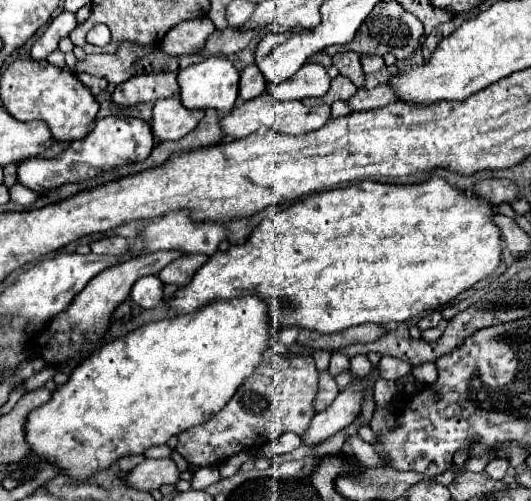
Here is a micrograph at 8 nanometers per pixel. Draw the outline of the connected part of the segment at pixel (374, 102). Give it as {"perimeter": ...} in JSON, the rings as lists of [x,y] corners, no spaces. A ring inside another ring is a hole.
{"perimeter":[[[385,84],[373,88],[373,90],[365,90],[359,88],[349,100],[347,104],[351,106],[351,112],[365,112],[365,110],[375,110],[375,108],[383,108],[387,104],[391,104],[395,100],[395,96],[391,94],[391,90],[387,90]]]}

